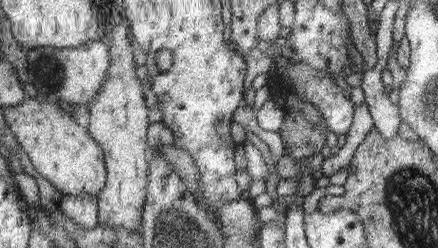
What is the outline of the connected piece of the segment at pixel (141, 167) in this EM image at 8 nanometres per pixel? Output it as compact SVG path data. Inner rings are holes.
M124 17L124 23L114 27L109 32L112 36L112 44L110 44L111 70L108 70L108 78L104 79L104 86L100 87L100 91L96 93L96 98L90 101L86 108L90 112L87 130L100 143L100 147L104 149L104 156L107 159L108 182L103 190L97 196L97 220L98 223L106 225L106 227L124 227L124 229L141 229L142 223L142 206L146 206L147 184L148 184L148 166L146 162L146 128L148 128L148 108L144 104L144 92L142 92L142 82L136 78L136 62L134 62L134 54L132 54L132 46L130 46L130 24L128 19Z

